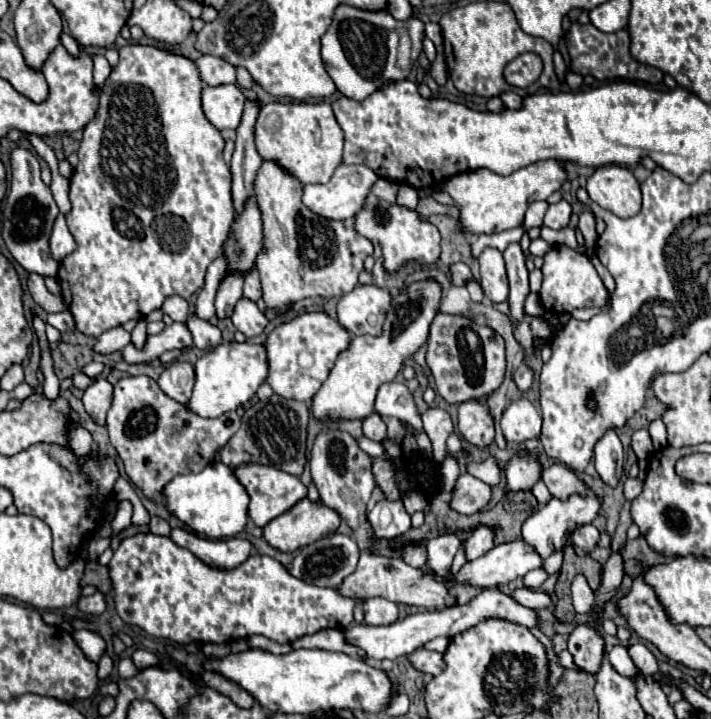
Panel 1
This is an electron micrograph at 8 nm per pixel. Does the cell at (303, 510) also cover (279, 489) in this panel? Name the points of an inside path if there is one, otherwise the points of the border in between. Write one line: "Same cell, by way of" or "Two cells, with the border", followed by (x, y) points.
Two cells, with the border (263, 528), (272, 519), (276, 519), (282, 513), (292, 509), (298, 501), (307, 498)

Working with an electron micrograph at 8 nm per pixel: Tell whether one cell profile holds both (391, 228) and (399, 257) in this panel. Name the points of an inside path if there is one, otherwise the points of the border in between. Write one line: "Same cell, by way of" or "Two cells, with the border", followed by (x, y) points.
Same cell, by way of (400, 256)

